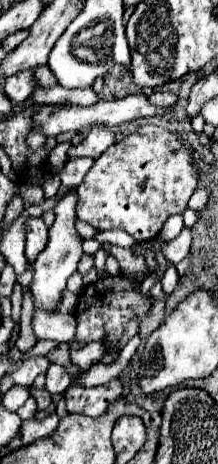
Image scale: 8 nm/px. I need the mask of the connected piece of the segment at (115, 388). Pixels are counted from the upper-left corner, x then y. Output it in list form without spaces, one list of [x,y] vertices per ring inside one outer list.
[[[112,380],[112,382],[108,382],[104,386],[96,386],[96,388],[82,388],[82,386],[72,384],[64,392],[64,398],[66,398],[68,412],[98,418],[108,410],[110,402],[120,396],[120,392],[122,392],[120,380]]]

